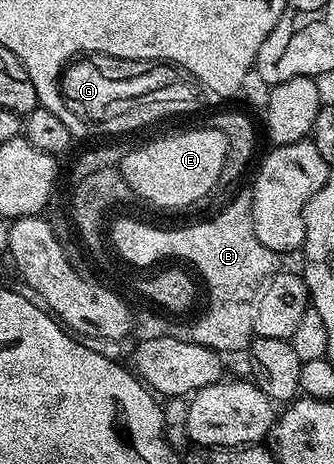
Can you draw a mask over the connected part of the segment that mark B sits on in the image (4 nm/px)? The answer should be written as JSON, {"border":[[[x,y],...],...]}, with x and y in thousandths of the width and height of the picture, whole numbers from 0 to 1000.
{"border":[[[751,412],[713,416],[671,450],[659,448],[644,459],[632,483],[602,472],[587,483],[566,481],[563,494],[548,500],[446,498],[443,485],[437,491],[407,491],[407,509],[431,517],[431,532],[449,547],[539,543],[539,550],[587,560],[575,578],[593,588],[605,612],[611,601],[623,619],[623,657],[578,694],[569,731],[662,763],[719,759],[728,750],[734,756],[760,731],[754,705],[766,640],[802,601],[832,584],[829,545],[784,530],[784,522],[772,522],[772,504],[760,504]]]}

